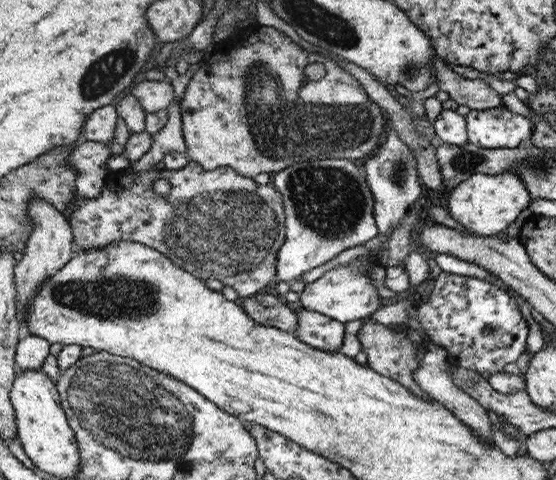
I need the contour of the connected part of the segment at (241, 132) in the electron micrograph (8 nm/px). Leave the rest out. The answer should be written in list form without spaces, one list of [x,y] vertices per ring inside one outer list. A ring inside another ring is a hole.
[[[259,24],[239,29],[232,36],[216,43],[215,52],[197,68],[197,72],[190,78],[189,85],[185,90],[185,96],[181,100],[182,135],[187,147],[187,159],[199,163],[209,171],[219,167],[231,167],[234,171],[238,171],[244,176],[254,178],[261,172],[267,172],[272,175],[288,166],[296,165],[298,161],[315,161],[319,159],[351,159],[355,161],[359,158],[371,156],[383,140],[382,133],[387,126],[383,110],[368,98],[362,85],[356,80],[357,78],[351,77],[349,72],[345,72],[337,62],[329,57],[320,58],[321,64],[325,66],[326,70],[323,78],[315,81],[305,76],[305,66],[309,62],[315,62],[318,58],[318,54],[310,53],[295,44],[285,33]]]

